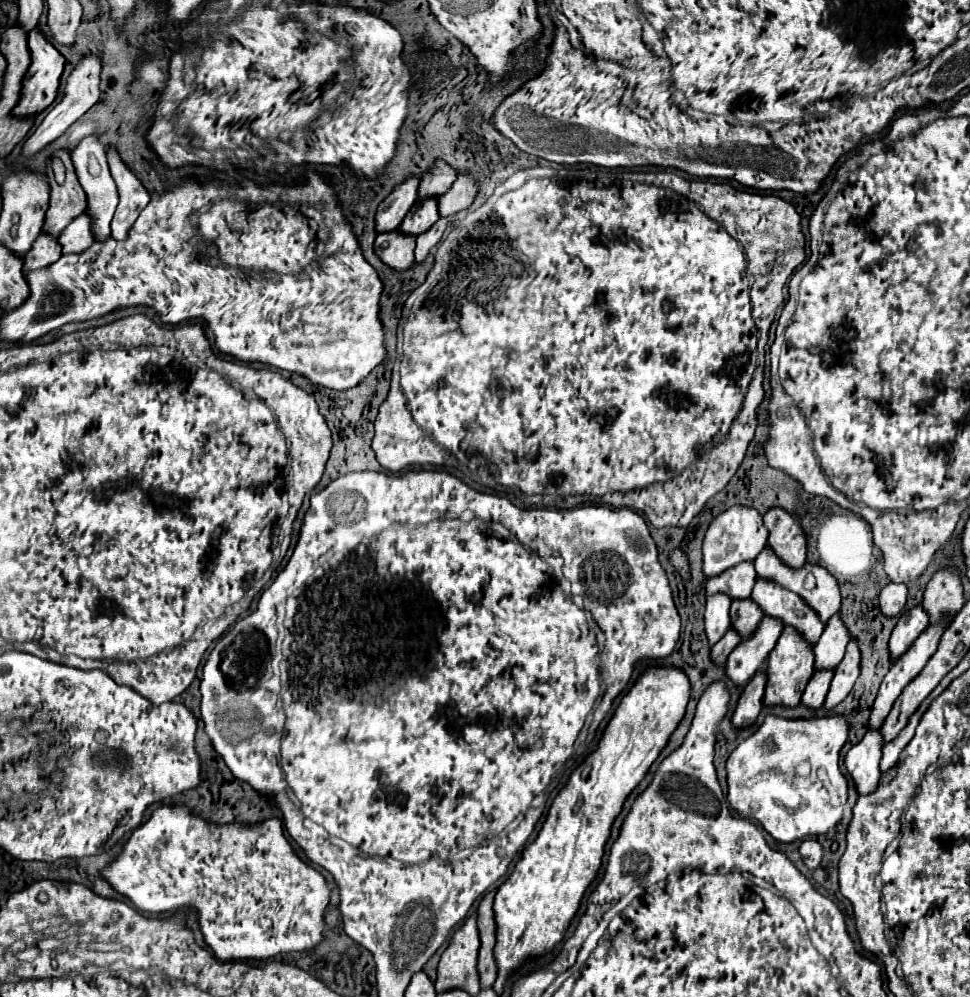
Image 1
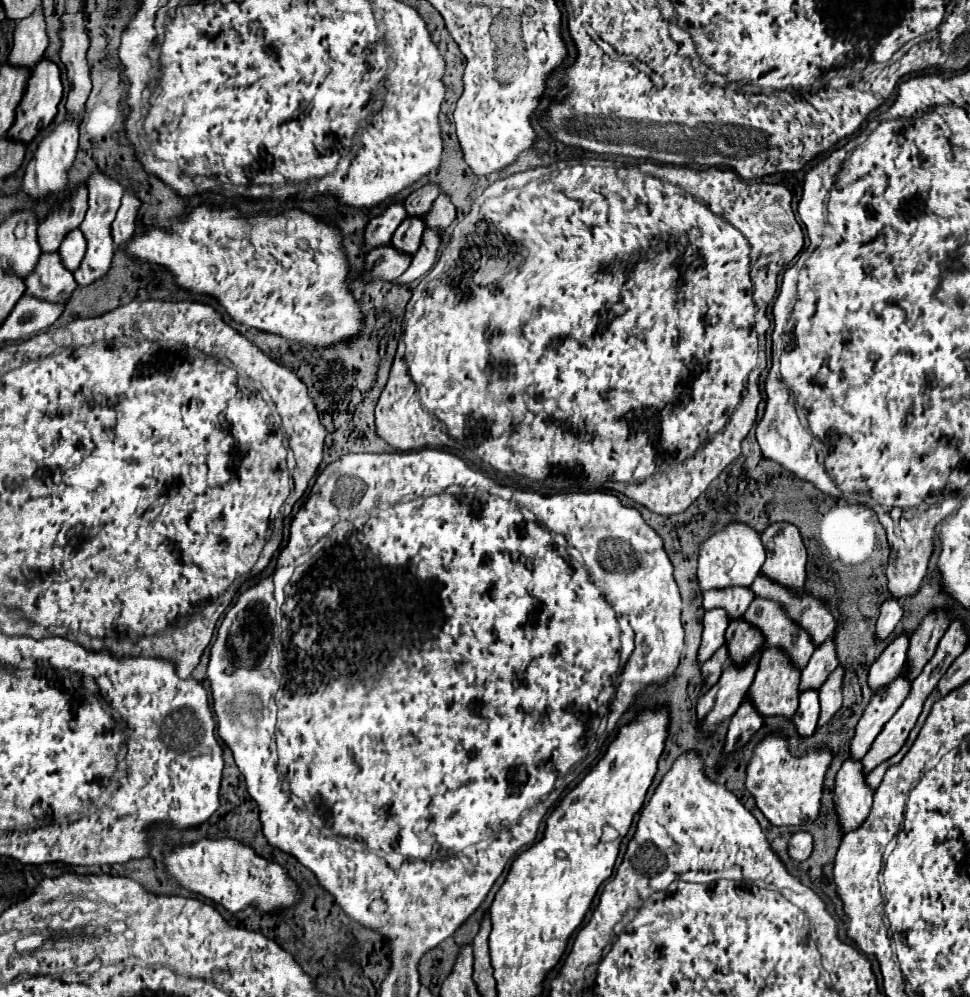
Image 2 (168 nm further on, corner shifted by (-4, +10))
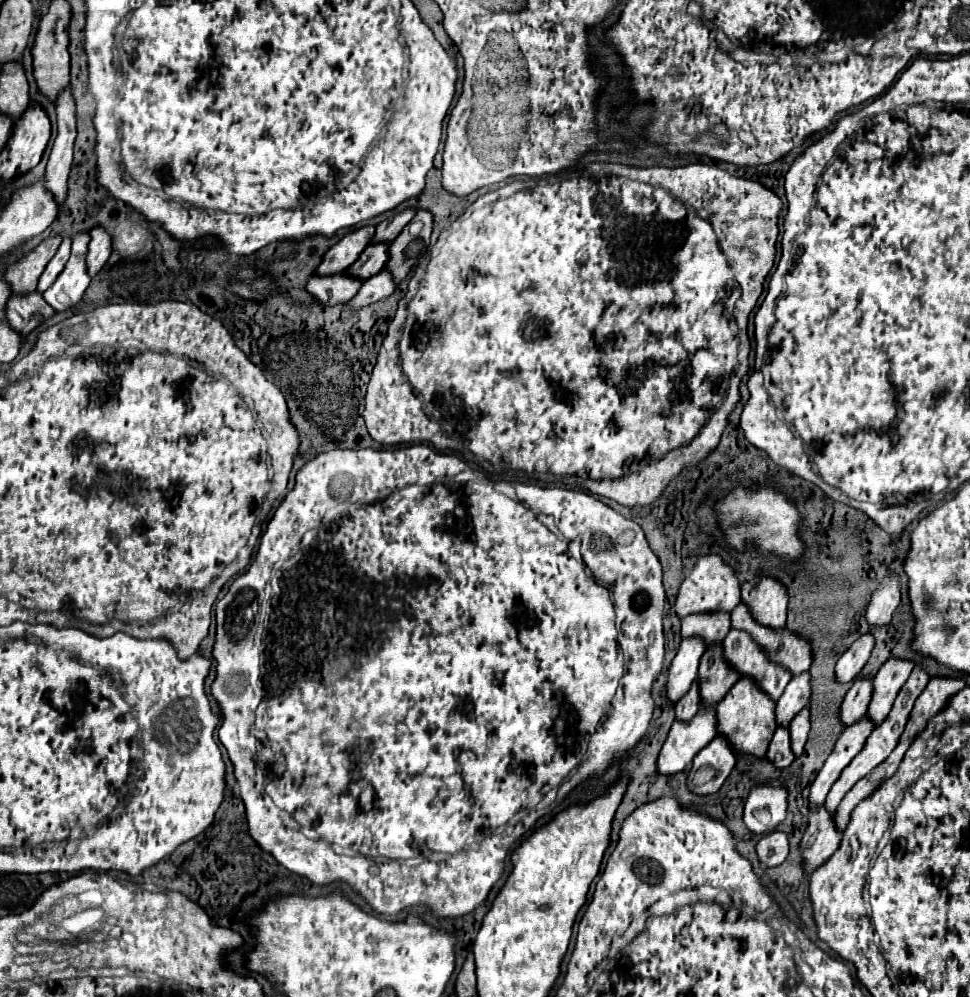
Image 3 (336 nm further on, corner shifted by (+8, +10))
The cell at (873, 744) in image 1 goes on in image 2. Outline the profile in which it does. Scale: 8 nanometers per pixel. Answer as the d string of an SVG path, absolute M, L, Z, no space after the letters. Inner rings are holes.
M846 758L836 774L836 796L834 796L844 832L850 832L864 822L864 818L870 814L872 798L874 788L866 784L862 760Z

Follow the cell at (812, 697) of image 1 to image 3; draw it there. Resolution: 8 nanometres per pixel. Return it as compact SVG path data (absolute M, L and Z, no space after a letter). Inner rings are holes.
M778 728L772 742L770 742L770 748L766 752L766 758L776 766L776 768L788 768L794 760L794 754L790 750L790 736L788 736L788 728Z

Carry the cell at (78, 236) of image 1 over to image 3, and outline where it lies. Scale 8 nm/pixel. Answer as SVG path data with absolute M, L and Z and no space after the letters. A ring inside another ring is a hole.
M62 240L56 256L50 260L50 264L46 266L46 270L40 276L40 282L38 282L38 292L40 294L44 294L46 288L54 284L54 280L58 278L58 274L64 270L68 258L70 258L70 240Z

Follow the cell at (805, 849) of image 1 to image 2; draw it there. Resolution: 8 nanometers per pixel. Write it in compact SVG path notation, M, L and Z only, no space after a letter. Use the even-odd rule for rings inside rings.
M796 832L792 838L790 838L790 846L788 846L788 852L792 856L792 860L806 860L814 850L814 840L812 840L812 834L808 832Z

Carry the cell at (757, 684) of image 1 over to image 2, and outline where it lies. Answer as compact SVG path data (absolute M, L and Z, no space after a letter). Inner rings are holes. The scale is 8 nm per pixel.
M744 698L744 702L740 704L740 708L736 710L736 714L730 718L730 726L728 726L728 734L726 734L726 748L724 752L732 752L736 748L740 748L742 744L746 744L750 740L750 736L764 724L764 718L758 714L758 710L754 708L754 704Z

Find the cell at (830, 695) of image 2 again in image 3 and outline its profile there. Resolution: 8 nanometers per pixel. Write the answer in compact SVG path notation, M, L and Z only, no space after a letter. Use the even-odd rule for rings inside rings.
M804 708L802 712L796 714L796 720L792 720L790 724L790 736L792 736L792 752L794 756L802 756L804 752L804 744L806 744L806 738L808 738L808 732L810 732L810 712L808 708Z

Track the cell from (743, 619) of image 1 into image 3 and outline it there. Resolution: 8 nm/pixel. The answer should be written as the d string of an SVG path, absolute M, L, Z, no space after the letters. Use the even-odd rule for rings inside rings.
M712 646L704 652L700 658L700 670L698 670L698 684L700 684L700 700L704 708L714 708L726 692L736 684L740 676L724 664L724 658L720 656L720 646Z

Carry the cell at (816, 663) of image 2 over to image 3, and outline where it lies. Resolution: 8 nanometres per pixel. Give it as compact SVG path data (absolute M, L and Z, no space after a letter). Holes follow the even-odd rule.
M806 672L792 678L784 694L776 702L776 726L788 728L796 712L800 712L808 704L808 696L810 696L810 676Z

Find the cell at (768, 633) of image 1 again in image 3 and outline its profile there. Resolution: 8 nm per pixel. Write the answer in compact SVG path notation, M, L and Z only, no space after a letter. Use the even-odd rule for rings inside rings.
M700 708L688 722L674 722L670 734L656 760L656 772L660 776L674 776L690 768L694 756L710 744L716 736L716 712L712 708Z

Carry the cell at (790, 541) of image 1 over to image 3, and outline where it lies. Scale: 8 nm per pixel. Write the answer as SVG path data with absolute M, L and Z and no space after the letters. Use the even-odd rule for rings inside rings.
M762 574L754 582L742 584L742 602L748 604L748 610L758 624L774 630L786 626L788 594L772 576Z

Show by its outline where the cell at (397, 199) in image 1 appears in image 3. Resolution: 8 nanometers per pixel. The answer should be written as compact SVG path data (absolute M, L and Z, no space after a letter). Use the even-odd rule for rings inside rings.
M364 226L360 230L352 230L342 240L338 240L334 246L326 250L322 256L320 266L314 270L316 276L334 276L344 272L350 264L354 264L360 256L360 252L370 244L370 238L374 234L374 226Z

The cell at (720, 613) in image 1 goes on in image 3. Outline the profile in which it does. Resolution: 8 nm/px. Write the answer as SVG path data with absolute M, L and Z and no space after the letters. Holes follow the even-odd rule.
M698 636L682 640L676 656L668 666L666 696L672 704L676 704L680 696L688 692L688 686L692 686L692 682L696 680L696 668L702 654L704 654L704 642Z

